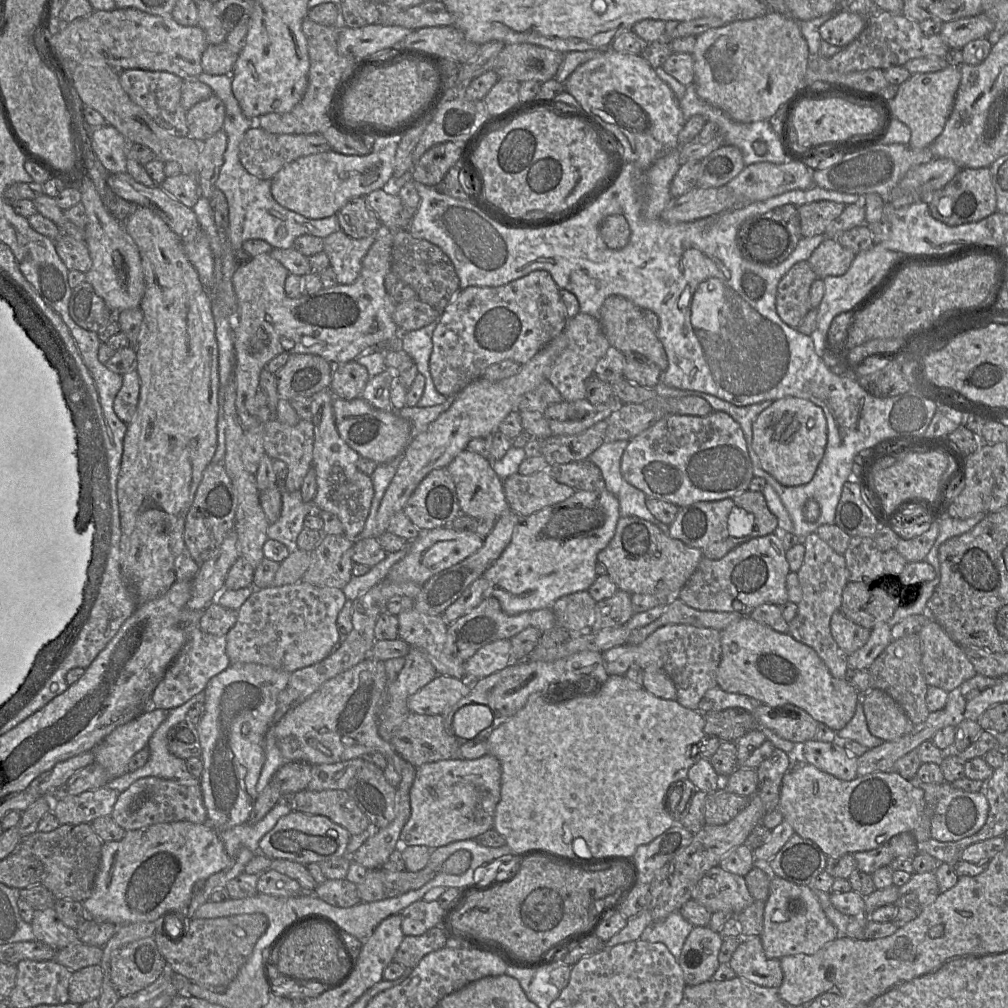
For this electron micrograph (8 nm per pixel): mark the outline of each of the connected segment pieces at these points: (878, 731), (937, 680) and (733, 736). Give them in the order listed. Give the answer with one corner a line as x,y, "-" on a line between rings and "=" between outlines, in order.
872,688
861,696
867,726
873,736
895,741
912,730
914,724
887,693
=
930,619
920,630
922,673
926,683
950,692
977,672
964,649
=
743,708
711,711
704,716
704,733
714,735
721,741
736,742
748,732
759,729
752,713

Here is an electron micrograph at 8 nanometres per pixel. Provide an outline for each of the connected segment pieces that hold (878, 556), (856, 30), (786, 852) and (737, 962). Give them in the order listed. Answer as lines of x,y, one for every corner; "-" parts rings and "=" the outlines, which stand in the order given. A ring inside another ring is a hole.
851,537
844,558
849,581
863,582
872,587
888,578
885,576
883,552
877,548
873,537
=
842,9
820,27
820,36
828,44
843,48
859,36
866,23
867,16
=
794,833
766,866
772,876
808,886
825,871
826,861
827,856
813,841
=
759,936
742,937
728,964
737,976
759,986
778,987
783,981
779,959
766,957

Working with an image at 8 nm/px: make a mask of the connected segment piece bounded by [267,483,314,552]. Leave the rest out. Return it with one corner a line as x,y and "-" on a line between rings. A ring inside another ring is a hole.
284,483
281,489
281,514
277,521
269,524
267,535
285,544
289,552
294,552
299,550
297,537
305,527
304,519
312,512
314,504
312,501
304,502
299,491
285,490

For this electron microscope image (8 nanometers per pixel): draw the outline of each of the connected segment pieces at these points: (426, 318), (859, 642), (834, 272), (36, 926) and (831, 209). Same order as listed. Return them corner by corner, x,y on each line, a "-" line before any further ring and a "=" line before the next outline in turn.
419,298
397,302
393,319
400,332
418,330
437,322
440,312
=
836,611
830,620
831,634
845,655
863,647
870,637
871,629
854,623
841,611
=
826,238
812,252
808,263
817,278
841,276
849,269
855,254
841,246
835,239
=
54,909
35,910
30,924
36,940
56,951
81,942
75,930
67,927
59,920
=
815,201
797,207
802,238
824,234
845,207
843,203
832,201

